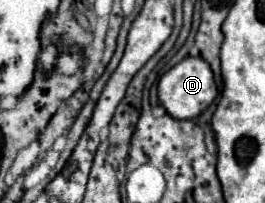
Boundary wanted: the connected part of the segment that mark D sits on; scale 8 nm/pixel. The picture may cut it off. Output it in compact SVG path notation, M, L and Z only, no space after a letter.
M186 57L178 65L174 65L170 71L166 71L158 83L158 99L162 107L174 115L174 119L194 119L202 111L208 109L208 105L216 99L218 87L214 83L214 73L202 57Z

